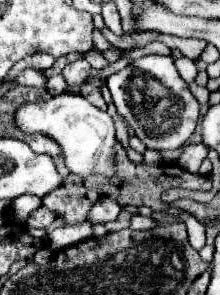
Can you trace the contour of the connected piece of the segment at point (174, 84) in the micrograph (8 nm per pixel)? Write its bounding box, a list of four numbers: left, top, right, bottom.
[106,56,200,150]

